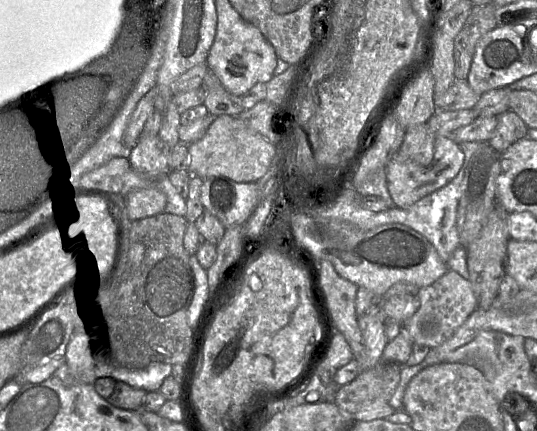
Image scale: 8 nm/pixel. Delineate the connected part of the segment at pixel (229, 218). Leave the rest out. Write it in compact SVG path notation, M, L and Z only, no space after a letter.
M225 177L203 179L201 202L204 211L217 217L227 228L244 223L260 202L260 189L256 182L236 182Z

